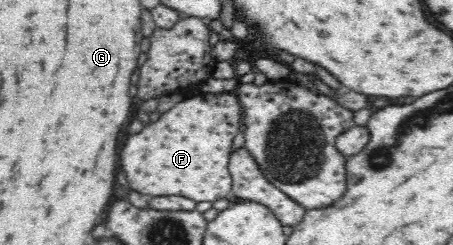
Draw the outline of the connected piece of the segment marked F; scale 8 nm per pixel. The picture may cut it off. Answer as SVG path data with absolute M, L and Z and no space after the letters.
M234 92L202 93L179 101L157 122L145 126L139 134L131 134L121 148L121 170L127 174L129 186L149 196L185 196L195 202L215 202L231 192L231 176L227 162L233 138L241 132L241 106Z

